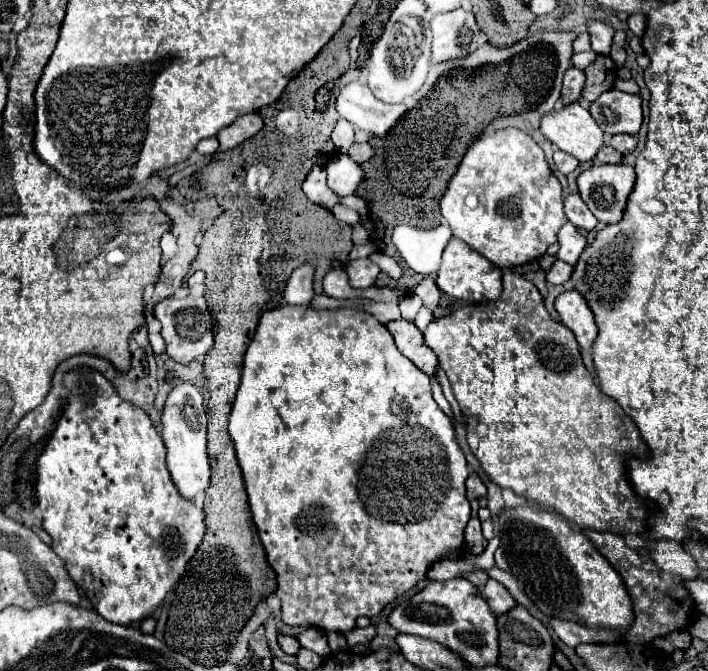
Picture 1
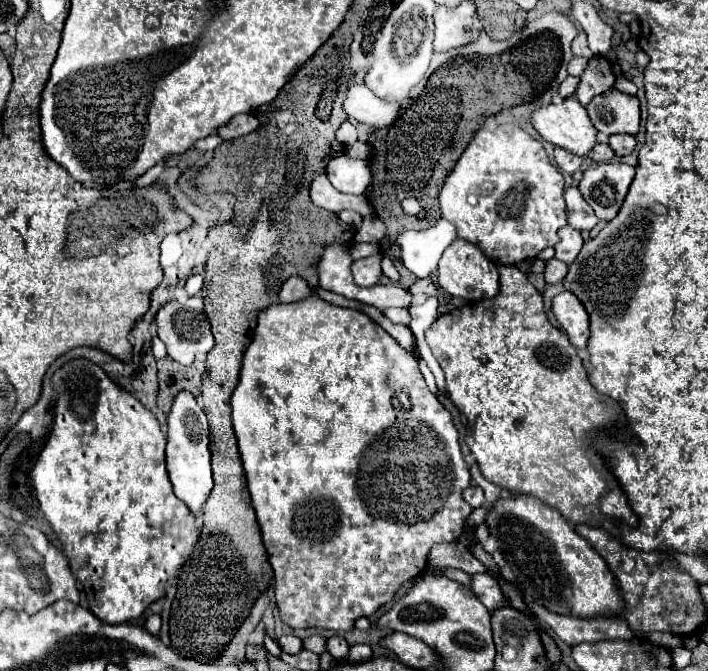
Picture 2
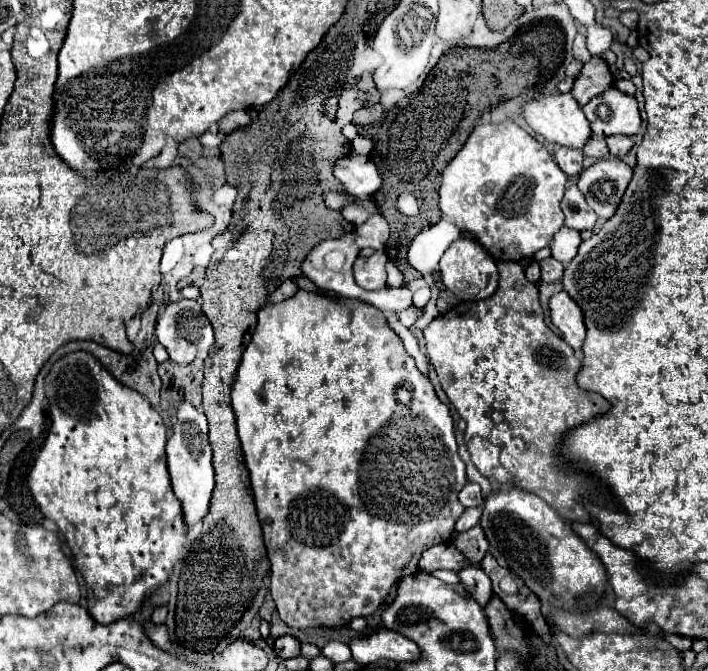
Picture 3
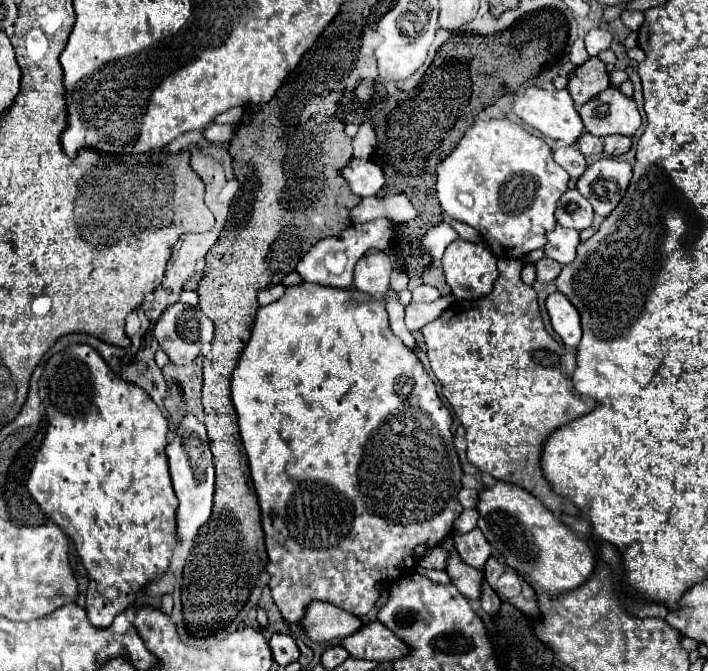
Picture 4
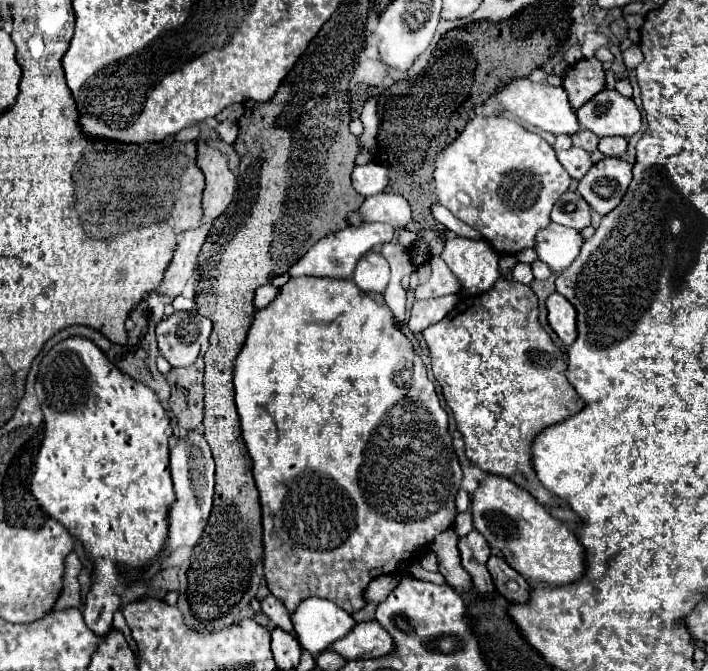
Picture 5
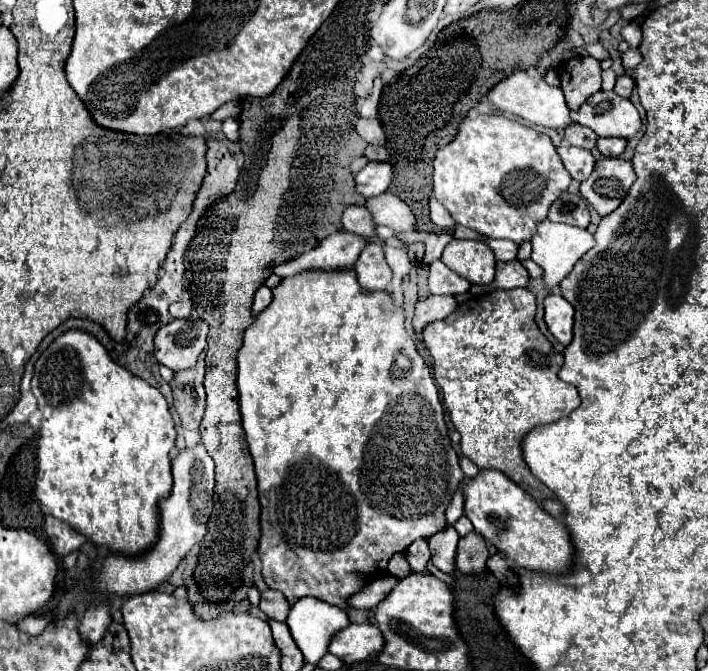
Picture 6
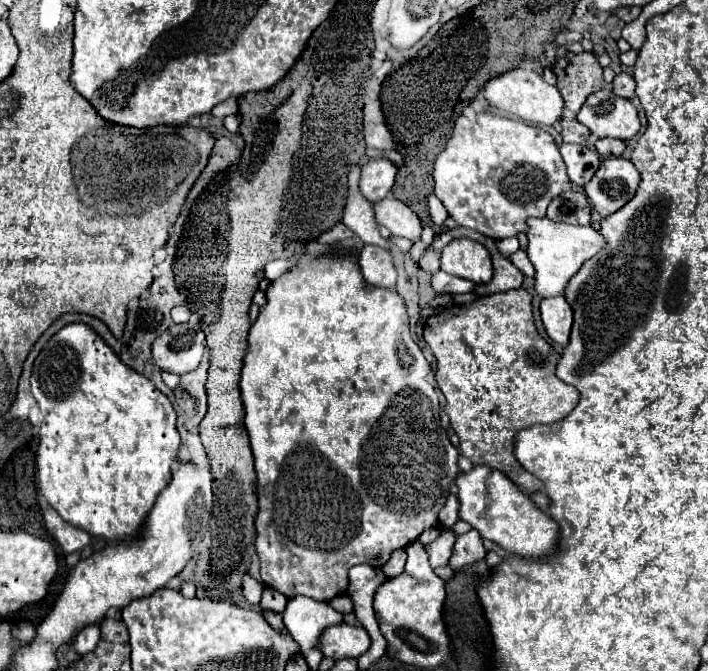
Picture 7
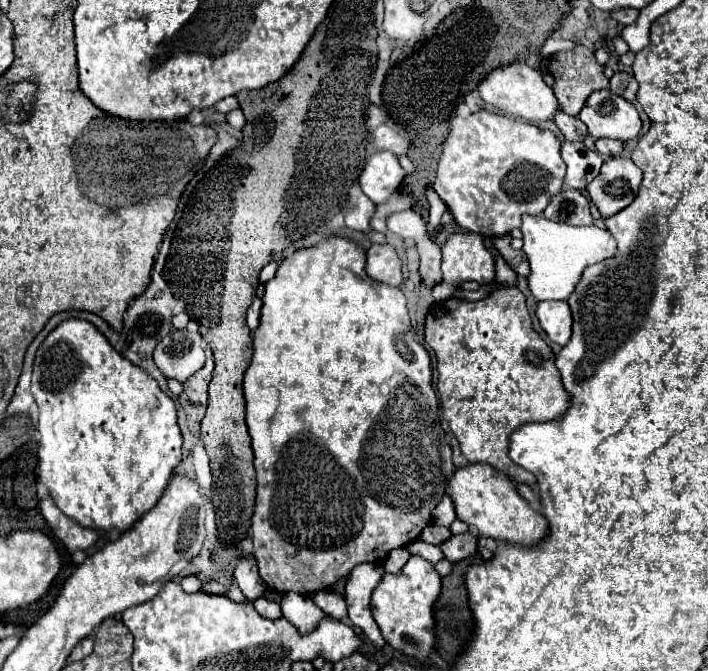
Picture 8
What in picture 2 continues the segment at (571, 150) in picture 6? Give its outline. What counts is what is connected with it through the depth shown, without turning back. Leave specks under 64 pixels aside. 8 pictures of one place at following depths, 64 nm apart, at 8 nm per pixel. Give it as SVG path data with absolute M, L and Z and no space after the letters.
M556 148L554 150L554 160L556 160L558 168L562 172L566 172L566 174L574 174L582 166L582 162L584 162L582 156L576 156L572 152L566 152L564 148Z

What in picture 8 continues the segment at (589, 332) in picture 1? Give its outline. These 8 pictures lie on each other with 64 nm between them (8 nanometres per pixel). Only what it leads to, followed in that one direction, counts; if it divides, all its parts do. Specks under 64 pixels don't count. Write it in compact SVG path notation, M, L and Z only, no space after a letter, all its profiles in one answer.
M540 302L536 308L540 326L548 338L564 346L572 336L572 314L568 302Z

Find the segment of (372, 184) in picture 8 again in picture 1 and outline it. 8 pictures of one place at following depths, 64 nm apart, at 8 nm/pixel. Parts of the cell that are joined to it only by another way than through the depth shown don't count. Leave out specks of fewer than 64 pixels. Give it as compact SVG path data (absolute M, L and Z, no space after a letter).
M338 154L336 158L332 158L326 170L328 170L328 186L340 196L354 194L364 180L364 170L348 154Z

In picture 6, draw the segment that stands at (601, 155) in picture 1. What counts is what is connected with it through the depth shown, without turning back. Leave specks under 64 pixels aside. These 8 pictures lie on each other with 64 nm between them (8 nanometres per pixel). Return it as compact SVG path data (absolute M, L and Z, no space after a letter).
M572 122L570 126L564 128L564 138L574 144L574 146L580 146L580 148L586 148L586 150L592 150L596 146L596 134L586 128L586 126L580 126L576 122Z

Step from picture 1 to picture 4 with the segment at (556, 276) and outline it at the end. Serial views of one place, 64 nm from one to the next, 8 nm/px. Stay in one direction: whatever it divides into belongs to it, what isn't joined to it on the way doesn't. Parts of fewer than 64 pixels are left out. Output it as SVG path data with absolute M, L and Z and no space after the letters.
M542 258L542 260L538 260L536 264L536 280L538 282L550 282L550 280L554 280L558 274L560 274L560 266L556 266L556 262L554 260L546 260L546 258Z

